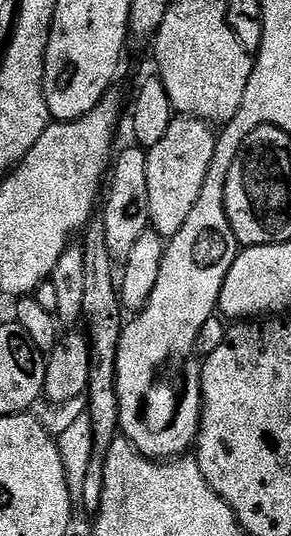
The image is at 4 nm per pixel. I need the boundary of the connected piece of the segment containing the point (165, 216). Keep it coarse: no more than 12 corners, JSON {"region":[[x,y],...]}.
{"region":[[175,117],[148,151],[150,224],[169,240],[211,177],[218,142]]}

